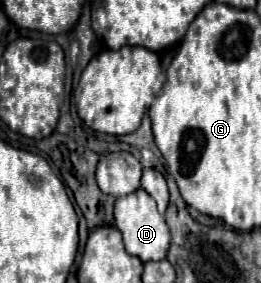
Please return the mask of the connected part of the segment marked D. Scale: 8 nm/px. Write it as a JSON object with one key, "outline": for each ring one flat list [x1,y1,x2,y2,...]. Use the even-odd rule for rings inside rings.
{"outline":[[137,189,133,195,119,197,115,201,115,227,123,235,125,249,129,255,139,257,143,263,147,261,161,261,167,257,169,245,171,245,171,233,165,223,165,217,157,211,151,195,143,189]]}

